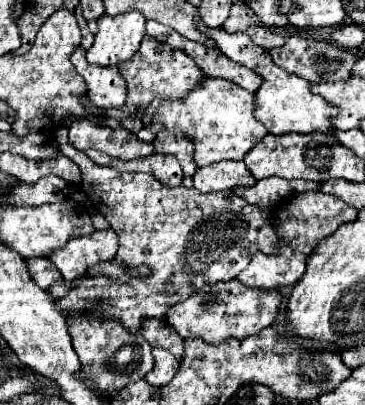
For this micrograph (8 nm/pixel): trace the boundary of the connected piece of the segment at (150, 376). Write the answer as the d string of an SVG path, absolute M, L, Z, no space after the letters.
M153 349L153 357L155 357L155 367L147 373L145 379L155 387L163 387L175 377L179 369L179 361L165 349Z

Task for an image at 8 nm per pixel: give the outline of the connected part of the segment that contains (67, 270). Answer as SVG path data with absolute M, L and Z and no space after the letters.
M105 229L69 241L69 245L51 253L49 259L63 273L65 281L75 281L77 277L83 277L93 265L111 261L115 257L115 251L117 235L113 229Z

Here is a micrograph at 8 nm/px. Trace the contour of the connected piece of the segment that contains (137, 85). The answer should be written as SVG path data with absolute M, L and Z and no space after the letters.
M145 37L141 41L141 47L131 57L131 61L121 63L119 71L123 73L123 77L129 85L127 105L123 109L103 109L105 115L115 117L117 121L143 119L145 109L151 105L153 99L171 99L171 101L185 99L189 95L189 91L193 91L195 87L201 87L201 83L205 79L205 75L201 73L201 69L197 69L197 65L193 63L191 57L187 57L179 49L173 49L165 43L159 43L159 41L149 39L149 37Z

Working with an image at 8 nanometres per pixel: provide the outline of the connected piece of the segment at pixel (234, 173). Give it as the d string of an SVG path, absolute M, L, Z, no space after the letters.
M229 161L199 169L193 175L193 187L199 191L219 191L219 189L231 189L233 185L239 185L239 183L255 185L255 179L245 169L243 161L229 163L229 165L227 163Z

